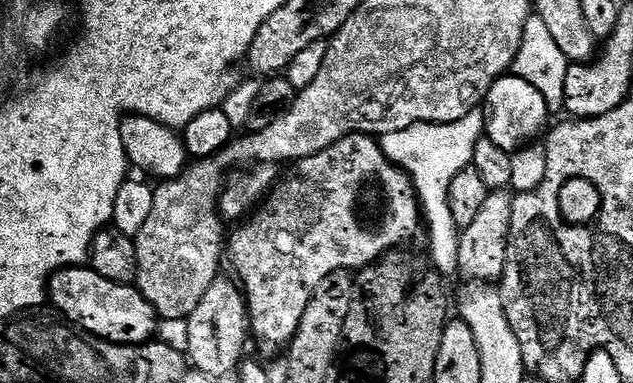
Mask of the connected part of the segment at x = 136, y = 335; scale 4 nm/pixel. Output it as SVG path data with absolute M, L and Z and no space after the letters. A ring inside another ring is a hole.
M85 265L55 270L48 283L48 298L51 303L54 301L53 309L67 322L106 342L115 342L121 346L140 346L151 341L160 325L157 312L152 304L148 304L137 285L104 280L104 276Z

